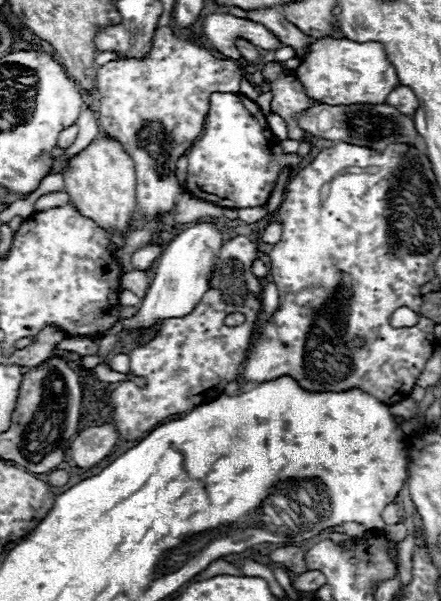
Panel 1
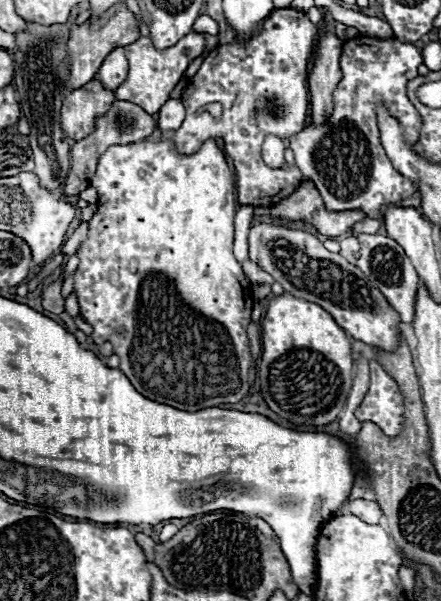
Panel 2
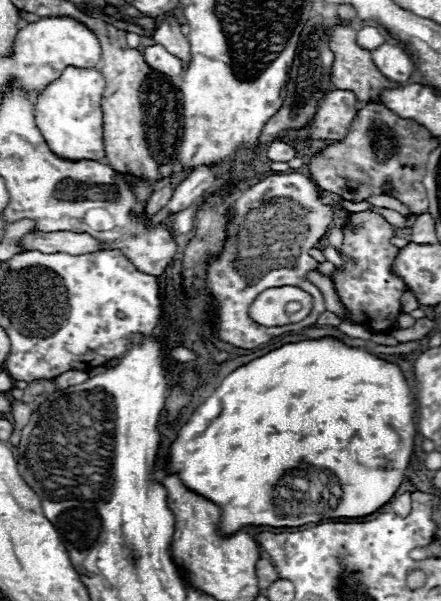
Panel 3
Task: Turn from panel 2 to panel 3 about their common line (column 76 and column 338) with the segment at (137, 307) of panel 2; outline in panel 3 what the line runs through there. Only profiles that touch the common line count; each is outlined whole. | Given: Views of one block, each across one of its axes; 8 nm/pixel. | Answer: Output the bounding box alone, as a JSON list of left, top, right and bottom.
[332,210,406,326]

